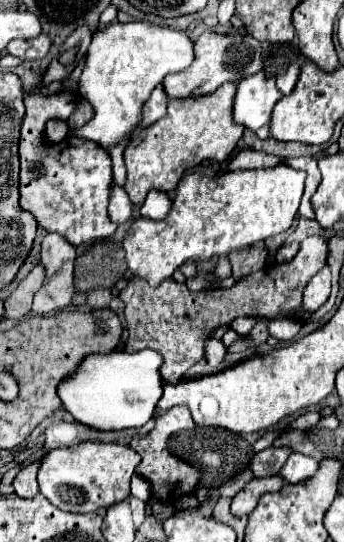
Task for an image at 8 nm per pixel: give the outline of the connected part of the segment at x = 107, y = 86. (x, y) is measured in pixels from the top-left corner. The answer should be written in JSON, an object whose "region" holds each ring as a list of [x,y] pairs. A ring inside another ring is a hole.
{"region":[[[116,22],[103,31],[95,31],[79,80],[79,92],[93,106],[95,114],[85,126],[71,130],[71,134],[93,140],[105,150],[127,142],[143,122],[143,106],[153,88],[169,72],[185,70],[193,58],[193,42],[185,30],[163,28],[149,22]]]}

